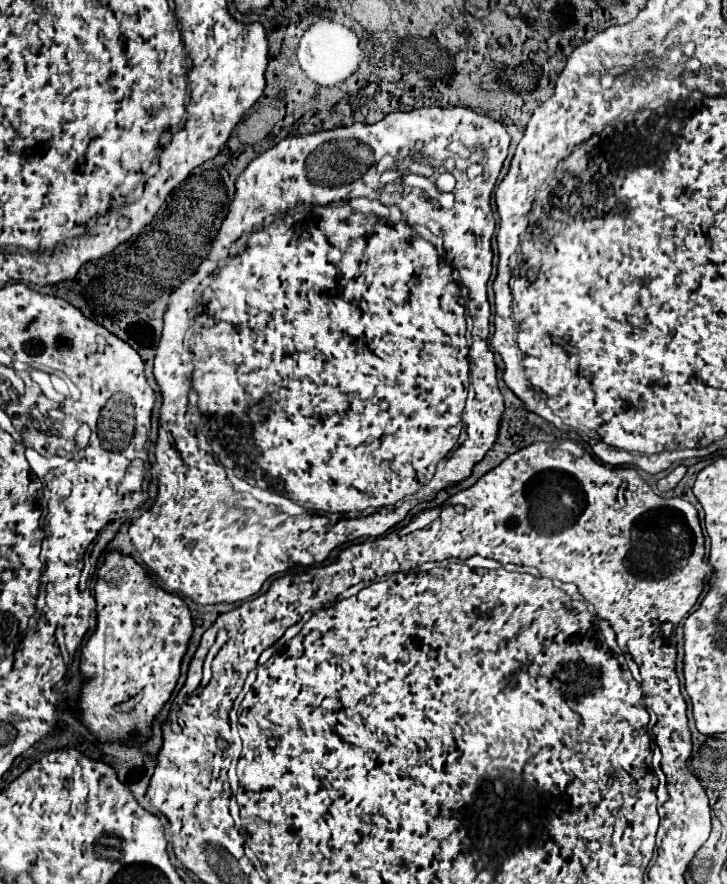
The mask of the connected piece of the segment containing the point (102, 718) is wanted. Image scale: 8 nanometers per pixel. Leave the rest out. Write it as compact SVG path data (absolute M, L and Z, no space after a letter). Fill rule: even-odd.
M109 550L105 562L97 572L95 582L97 602L97 628L87 644L81 648L79 674L83 676L83 688L77 700L77 718L99 740L127 740L133 736L151 736L151 724L159 716L163 704L169 700L181 676L181 660L189 648L193 634L193 620L185 600L177 594L165 592L133 556L121 550Z

